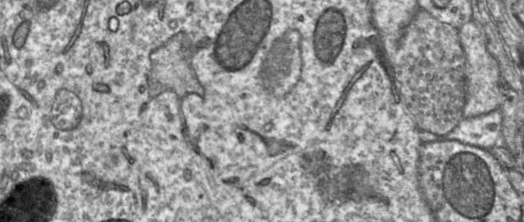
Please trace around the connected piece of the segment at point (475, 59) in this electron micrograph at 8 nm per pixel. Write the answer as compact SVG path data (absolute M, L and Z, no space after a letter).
M471 20L461 26L458 29L458 34L466 58L466 101L463 108L463 118L471 118L487 114L501 106L500 73L498 62L487 50L484 35L474 20Z

